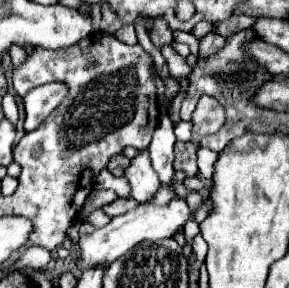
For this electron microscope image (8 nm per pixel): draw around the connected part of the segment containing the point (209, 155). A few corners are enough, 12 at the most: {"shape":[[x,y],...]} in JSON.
{"shape":[[204,147],[197,153],[199,174],[212,179],[216,157]]}

